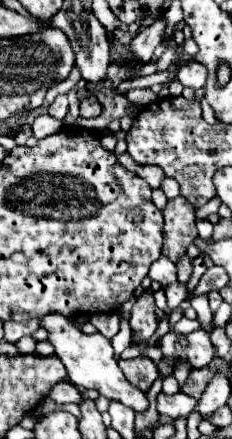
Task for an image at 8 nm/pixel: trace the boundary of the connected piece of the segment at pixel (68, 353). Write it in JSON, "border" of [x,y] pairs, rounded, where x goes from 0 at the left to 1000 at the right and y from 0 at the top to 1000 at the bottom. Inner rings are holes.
{"border":[[[250,711],[198,715],[172,724],[172,743],[207,756],[207,779],[233,788],[241,811],[267,820],[267,829],[293,843],[293,861],[310,875],[328,879],[362,879],[362,884],[414,884],[440,902],[509,911],[543,925],[560,925],[569,934],[629,934],[638,929],[638,911],[629,902],[578,884],[526,852],[526,843],[509,838],[500,820],[491,820],[491,797],[466,770],[448,770],[440,761],[371,761],[353,756],[310,724],[267,720]]]}

